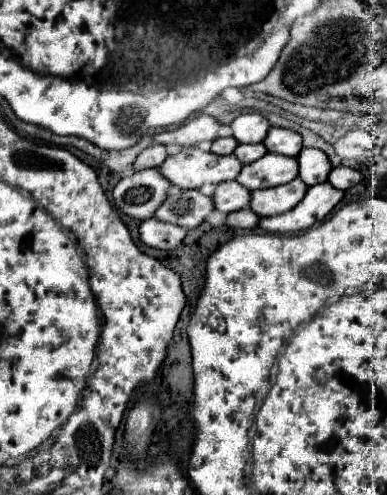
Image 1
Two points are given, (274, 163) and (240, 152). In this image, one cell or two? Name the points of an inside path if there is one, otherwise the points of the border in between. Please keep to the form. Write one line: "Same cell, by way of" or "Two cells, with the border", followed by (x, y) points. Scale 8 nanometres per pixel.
Two cells, with the border (243, 165), (251, 164), (252, 162), (259, 160), (260, 158), (262, 158), (262, 156), (265, 156), (267, 152)

